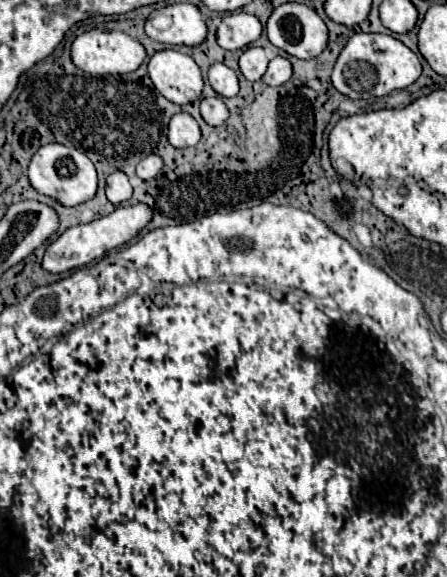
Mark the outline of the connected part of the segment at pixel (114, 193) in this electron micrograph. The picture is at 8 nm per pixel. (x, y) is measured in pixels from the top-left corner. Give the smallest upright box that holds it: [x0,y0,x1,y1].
[107,171,133,205]

